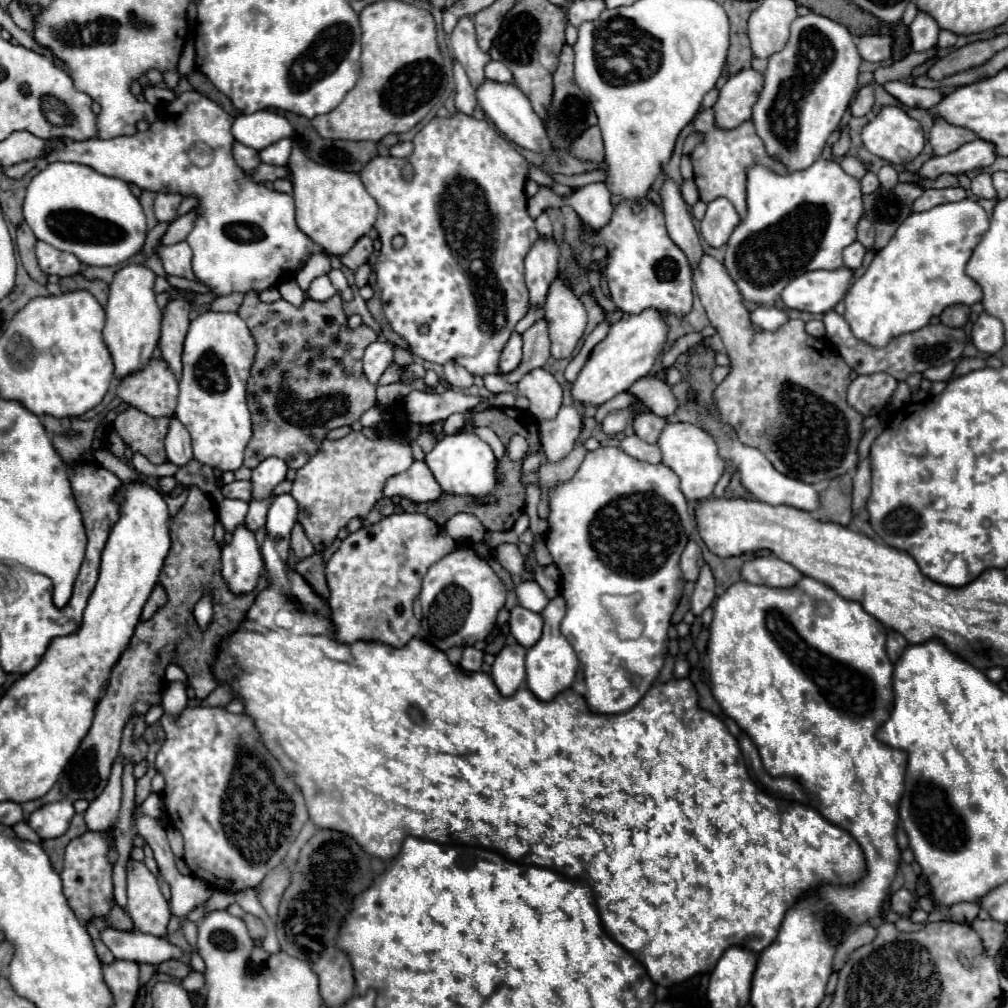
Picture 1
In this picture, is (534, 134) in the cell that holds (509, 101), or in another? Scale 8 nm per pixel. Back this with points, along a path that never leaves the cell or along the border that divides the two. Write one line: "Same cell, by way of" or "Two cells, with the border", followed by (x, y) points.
Same cell, by way of (524, 118)

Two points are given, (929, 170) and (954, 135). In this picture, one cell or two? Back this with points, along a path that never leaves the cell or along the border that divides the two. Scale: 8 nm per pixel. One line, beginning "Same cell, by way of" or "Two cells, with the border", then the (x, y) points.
Two cells, with the border (932, 154), (945, 156), (960, 148), (962, 144), (972, 142), (972, 140), (976, 140), (979, 137)

